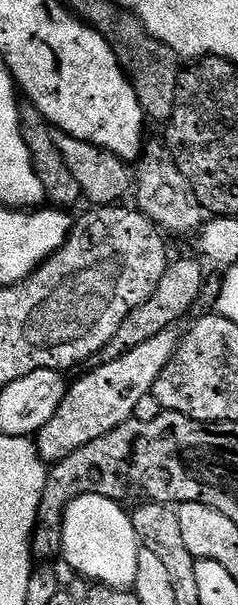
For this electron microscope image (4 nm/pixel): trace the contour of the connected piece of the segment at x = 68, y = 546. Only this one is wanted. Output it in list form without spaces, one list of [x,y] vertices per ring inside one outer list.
[[[90,493],[80,495],[73,504],[65,508],[65,524],[61,530],[61,555],[69,562],[73,571],[78,571],[86,580],[102,583],[108,587],[133,589],[137,585],[139,555],[143,550],[143,540],[135,529],[130,512],[121,508],[122,504],[108,495]]]

